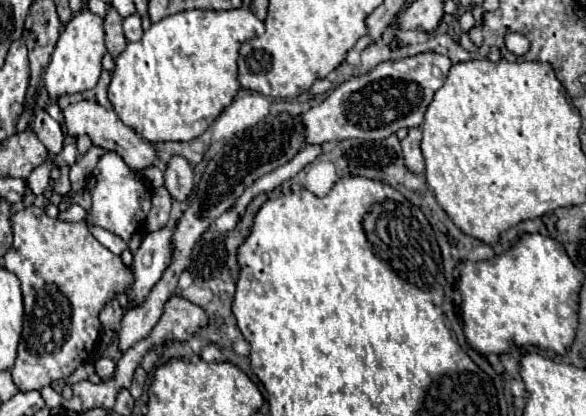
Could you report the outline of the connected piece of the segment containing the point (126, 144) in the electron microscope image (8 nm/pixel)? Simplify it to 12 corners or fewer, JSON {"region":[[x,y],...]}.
{"region":[[94,101],[64,109],[68,133],[124,159],[156,163],[156,147]]}

